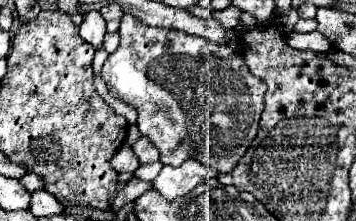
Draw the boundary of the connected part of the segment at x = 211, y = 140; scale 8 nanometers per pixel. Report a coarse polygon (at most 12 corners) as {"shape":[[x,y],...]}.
{"shape":[[122,18],[112,96],[160,162],[230,172],[266,84],[242,56]]}

